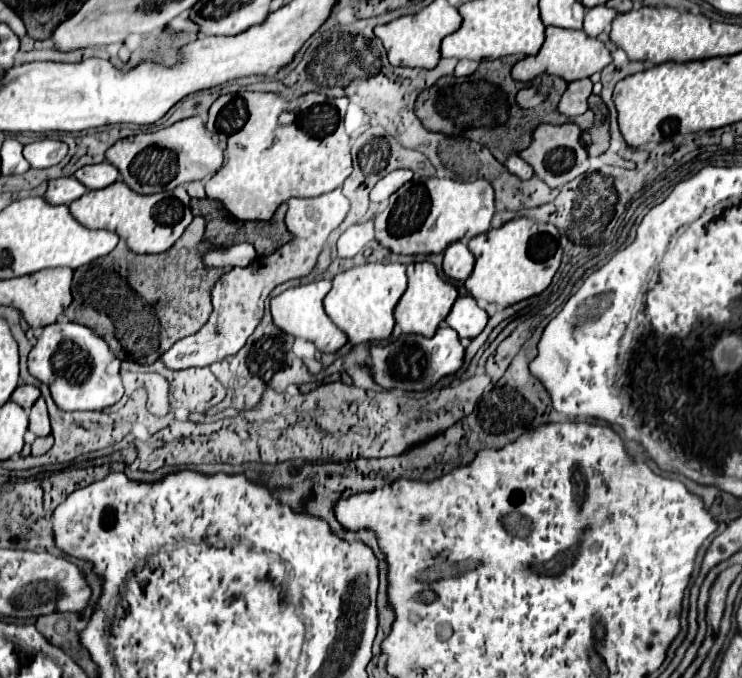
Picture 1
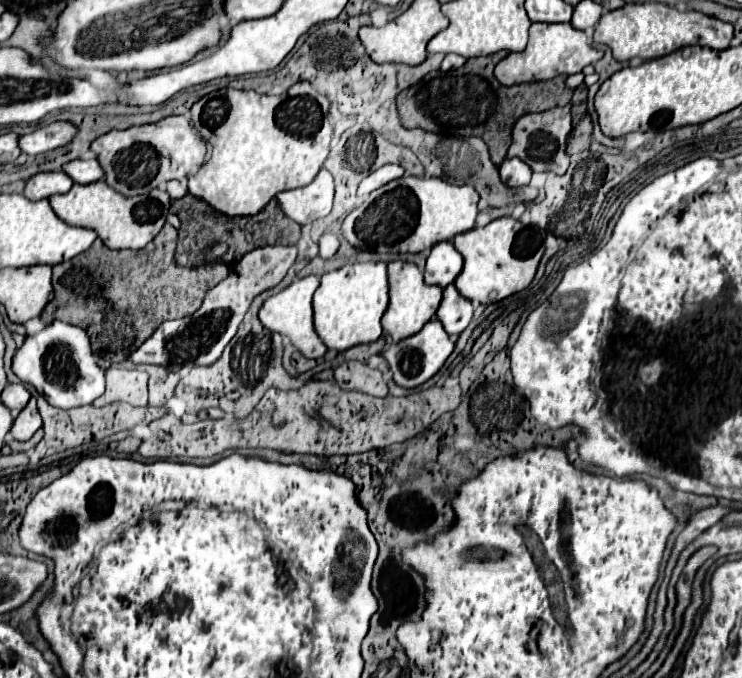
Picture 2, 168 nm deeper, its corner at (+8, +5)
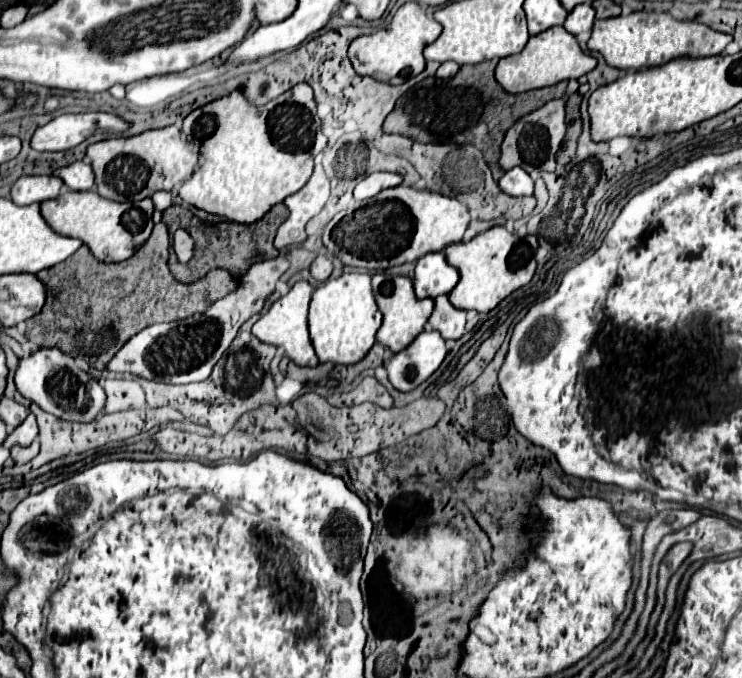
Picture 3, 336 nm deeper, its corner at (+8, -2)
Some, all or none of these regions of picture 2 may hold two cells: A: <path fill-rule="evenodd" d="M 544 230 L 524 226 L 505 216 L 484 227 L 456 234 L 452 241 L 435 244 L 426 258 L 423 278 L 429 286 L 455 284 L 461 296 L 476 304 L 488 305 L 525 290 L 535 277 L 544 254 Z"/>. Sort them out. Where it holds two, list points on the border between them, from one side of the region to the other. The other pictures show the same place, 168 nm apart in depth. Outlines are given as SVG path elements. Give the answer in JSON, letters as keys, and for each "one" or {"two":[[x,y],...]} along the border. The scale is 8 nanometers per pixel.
{"A":{"two":[[451,241],[451,244],[462,259],[461,270],[453,283]]}}

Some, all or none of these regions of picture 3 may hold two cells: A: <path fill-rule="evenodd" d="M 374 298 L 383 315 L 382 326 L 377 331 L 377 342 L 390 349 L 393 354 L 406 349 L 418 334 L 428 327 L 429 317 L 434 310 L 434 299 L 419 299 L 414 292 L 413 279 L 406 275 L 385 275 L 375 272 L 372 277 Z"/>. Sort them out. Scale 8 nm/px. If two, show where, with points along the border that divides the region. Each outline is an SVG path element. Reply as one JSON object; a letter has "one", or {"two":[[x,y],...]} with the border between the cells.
{"A":"one"}

